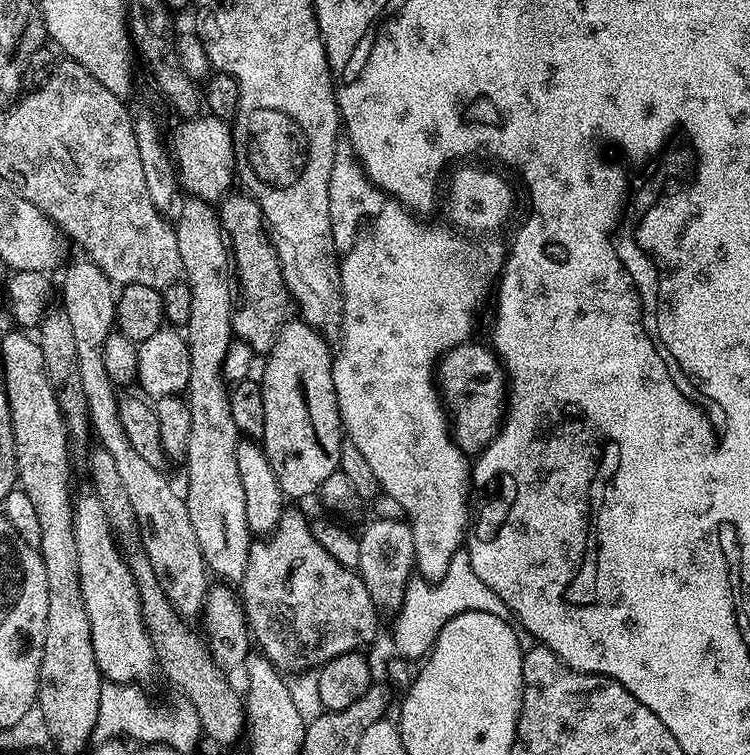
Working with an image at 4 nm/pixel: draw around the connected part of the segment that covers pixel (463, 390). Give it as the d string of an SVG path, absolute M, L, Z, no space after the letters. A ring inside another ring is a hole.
M487 343L454 346L438 361L436 380L450 421L450 431L465 454L479 454L500 432L508 402L508 378L499 356Z

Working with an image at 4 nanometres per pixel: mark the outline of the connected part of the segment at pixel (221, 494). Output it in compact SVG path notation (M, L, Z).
M188 198L185 201L180 217L174 220L174 227L178 254L182 254L182 274L190 286L190 322L186 326L190 350L190 382L186 389L190 410L186 503L190 526L194 526L209 573L225 585L236 586L246 574L248 551L254 536L246 522L246 497L242 495L238 462L234 459L238 433L234 414L230 414L230 388L224 379L226 350L234 339L234 268L217 209L206 200Z

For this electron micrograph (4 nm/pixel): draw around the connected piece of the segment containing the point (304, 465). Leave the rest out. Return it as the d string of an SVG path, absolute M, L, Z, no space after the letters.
M288 318L280 325L280 333L272 343L272 349L266 353L265 360L268 361L264 364L264 377L258 380L264 403L262 447L270 458L270 466L274 466L278 486L284 491L285 497L291 499L292 496L296 500L303 496L315 497L322 482L326 482L326 478L330 478L330 474L334 474L340 467L342 425L332 377L332 358L329 341L321 333L315 332L302 319Z

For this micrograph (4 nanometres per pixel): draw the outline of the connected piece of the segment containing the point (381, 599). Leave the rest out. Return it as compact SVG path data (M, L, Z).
M369 519L364 533L358 536L358 562L356 568L362 582L366 582L366 591L374 602L377 613L395 614L402 606L408 581L413 579L416 559L414 558L414 534L412 525L403 520Z

